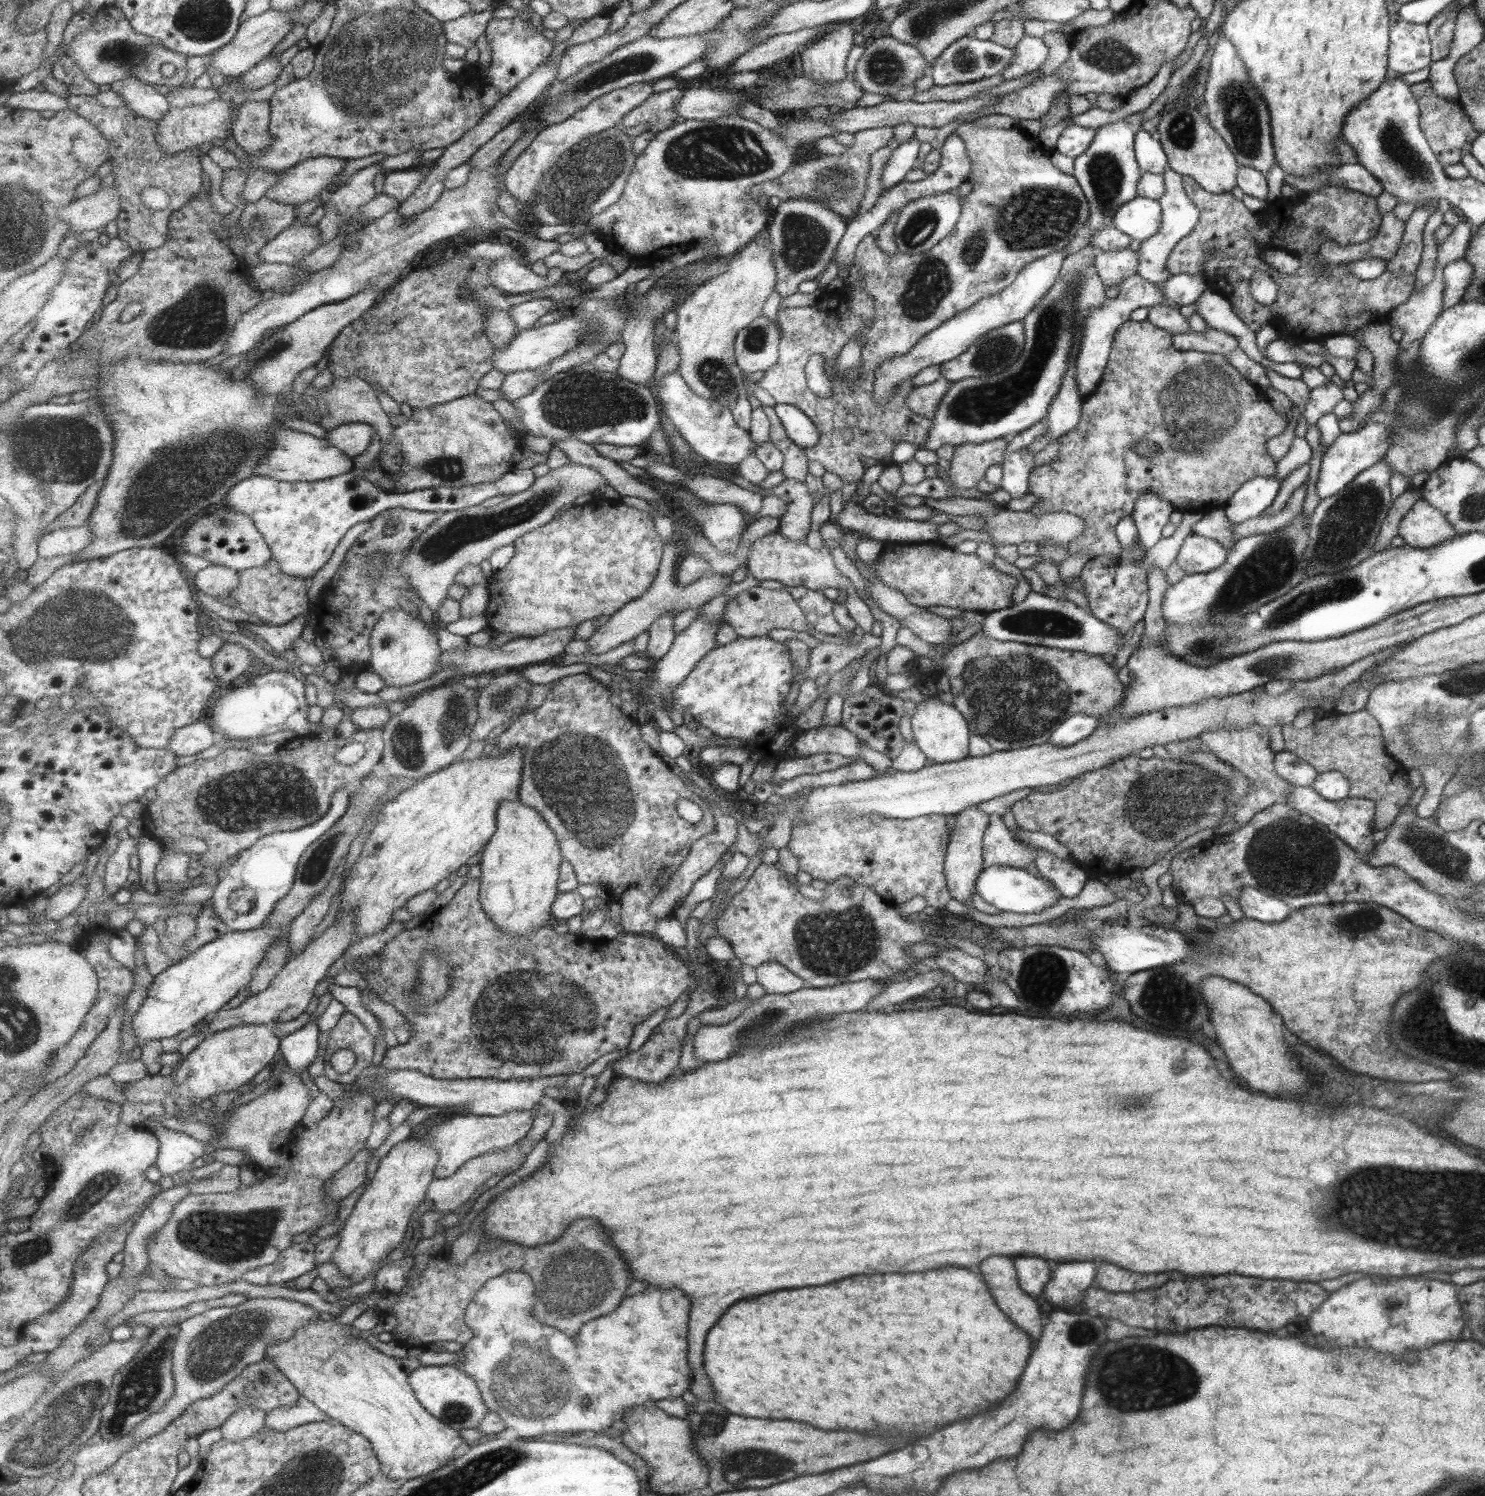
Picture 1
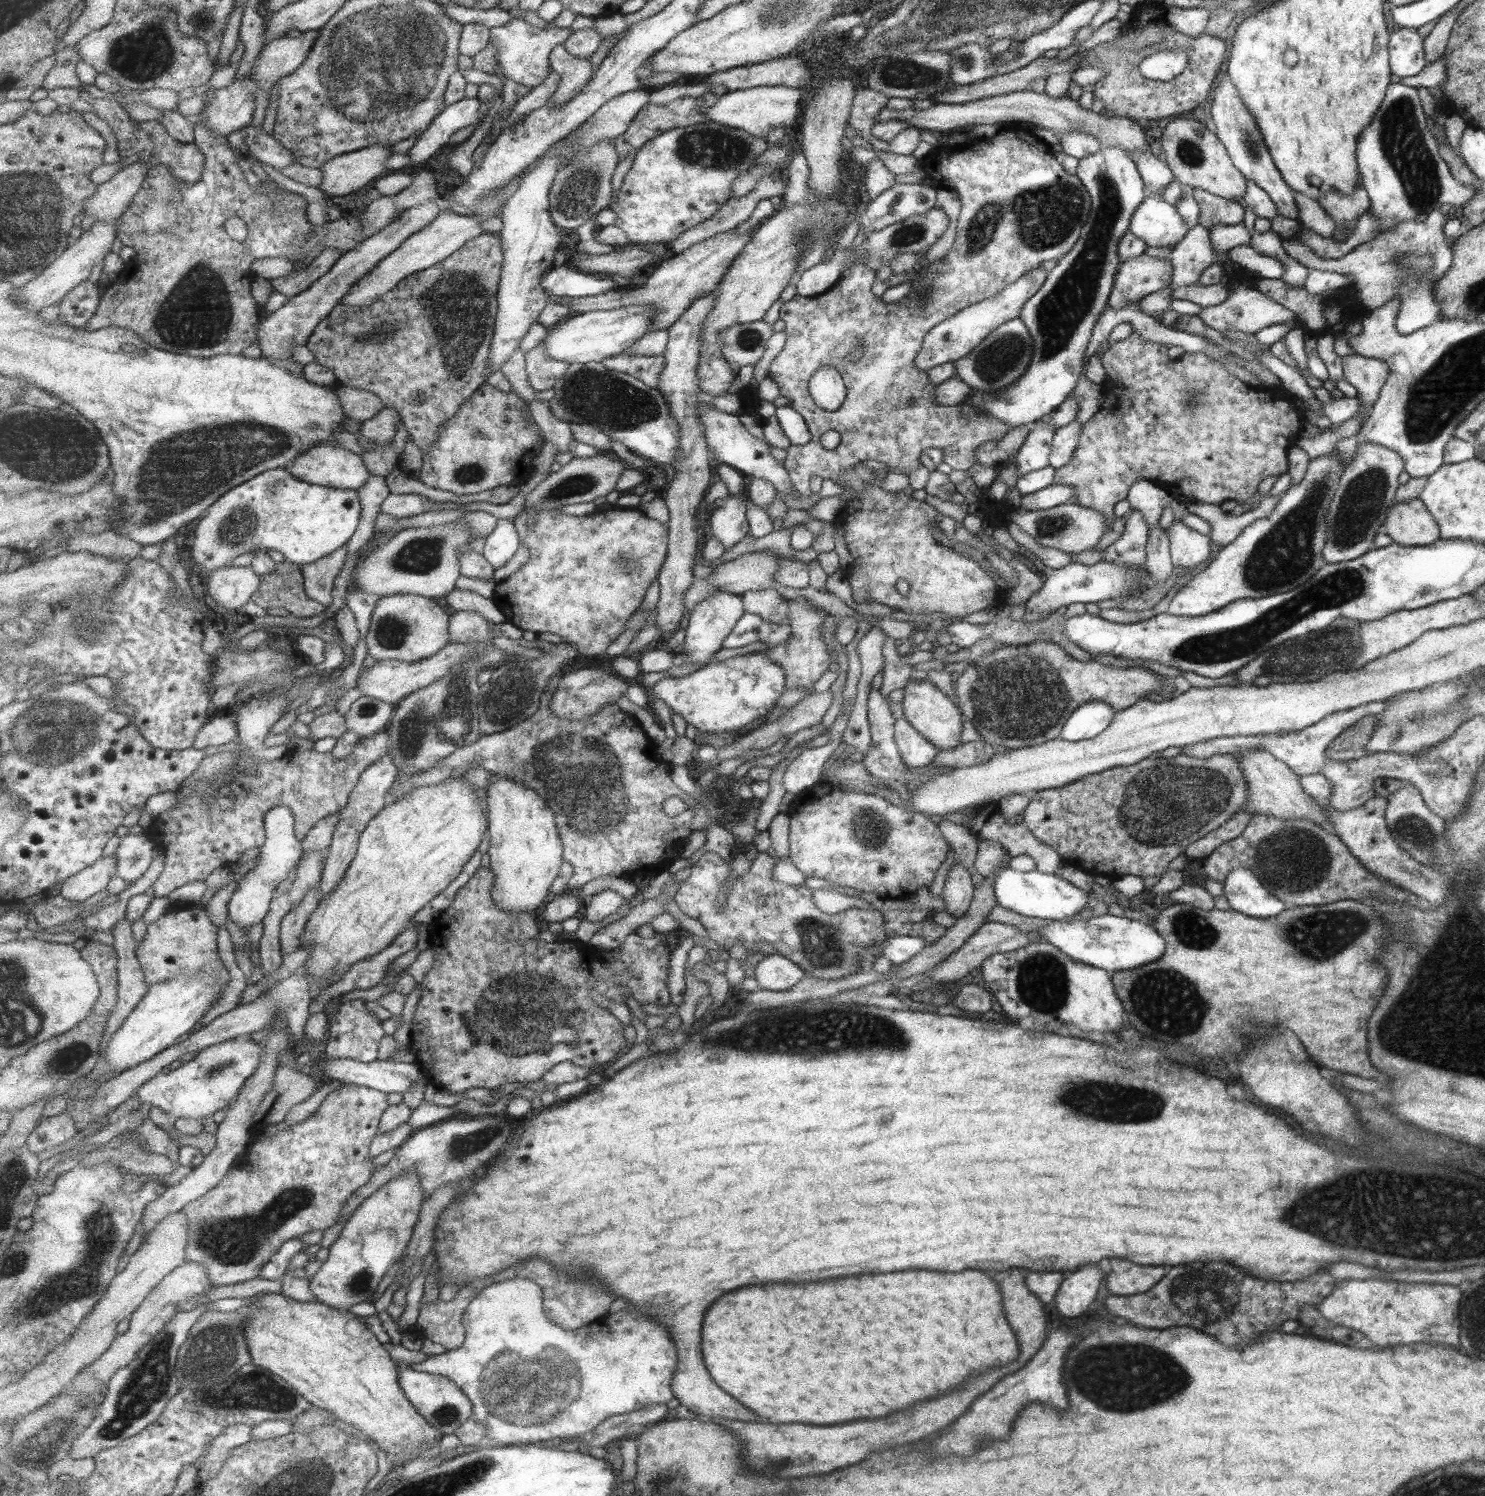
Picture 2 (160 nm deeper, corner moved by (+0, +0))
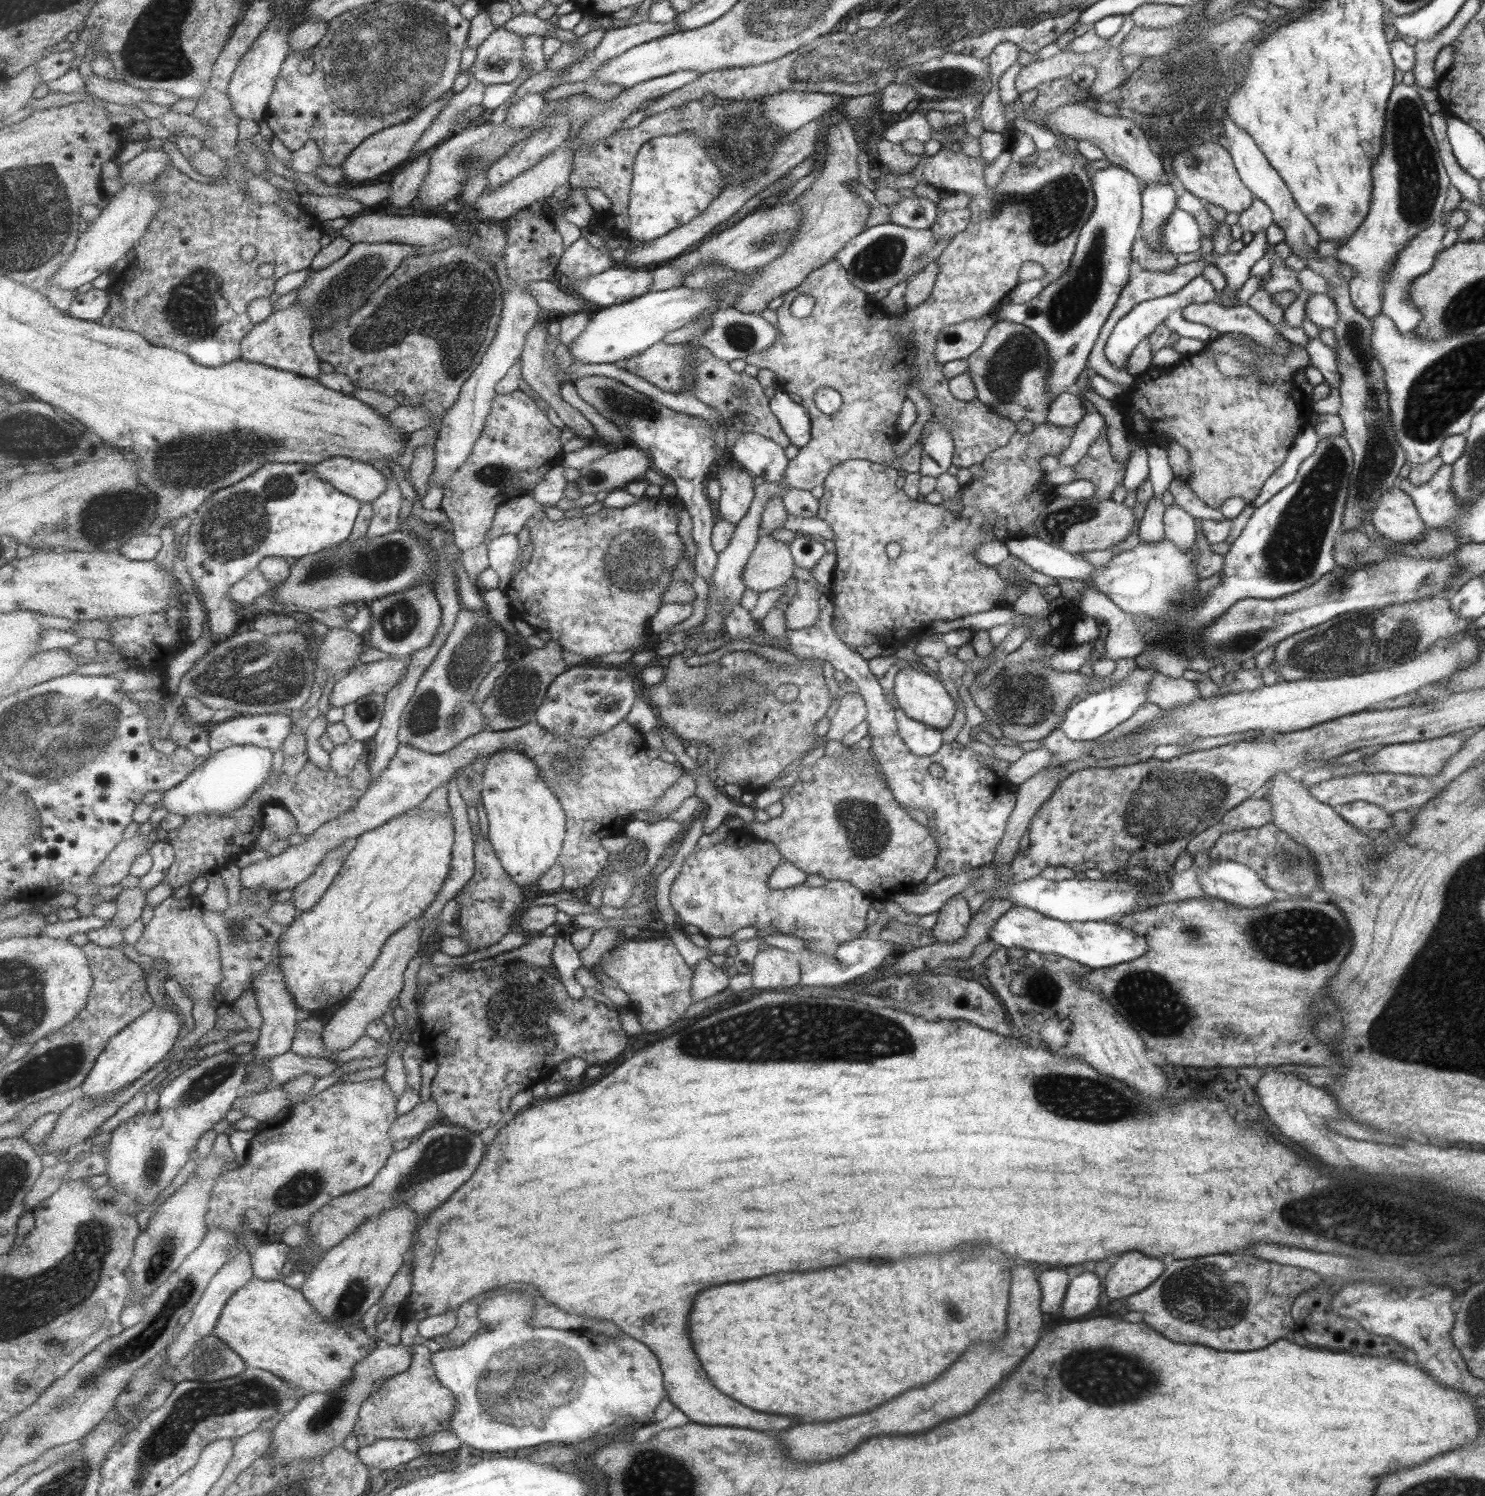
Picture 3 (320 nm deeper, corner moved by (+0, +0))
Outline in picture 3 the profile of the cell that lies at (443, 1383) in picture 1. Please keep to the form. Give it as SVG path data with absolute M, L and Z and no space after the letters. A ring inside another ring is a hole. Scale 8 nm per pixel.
M422 1344L411 1345L407 1349L413 1358L409 1370L385 1381L381 1388L363 1403L358 1424L352 1433L359 1448L371 1446L378 1440L415 1440L447 1430L453 1425L456 1411L454 1392L439 1381L438 1373L431 1362L434 1352Z

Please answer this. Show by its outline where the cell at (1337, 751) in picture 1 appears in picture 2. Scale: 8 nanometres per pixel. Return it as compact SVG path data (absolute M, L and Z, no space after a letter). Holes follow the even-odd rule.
M1375 715L1360 717L1351 727L1333 733L1330 743L1323 747L1327 758L1350 761L1369 755L1363 746L1374 732L1374 718Z

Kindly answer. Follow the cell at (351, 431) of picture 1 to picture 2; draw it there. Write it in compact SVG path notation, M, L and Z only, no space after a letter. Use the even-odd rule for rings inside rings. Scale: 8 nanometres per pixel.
M386 407L376 418L361 424L358 434L372 444L387 445L397 436L397 424L401 423L404 423L401 414Z

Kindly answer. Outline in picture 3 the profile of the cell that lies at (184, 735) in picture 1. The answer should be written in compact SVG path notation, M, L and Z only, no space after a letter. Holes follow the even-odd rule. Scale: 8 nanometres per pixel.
M285 713L259 714L255 716L234 715L232 718L210 727L211 748L213 752L216 752L225 750L233 745L247 746L248 744L255 744L275 752L291 736L294 720L295 714L287 717Z

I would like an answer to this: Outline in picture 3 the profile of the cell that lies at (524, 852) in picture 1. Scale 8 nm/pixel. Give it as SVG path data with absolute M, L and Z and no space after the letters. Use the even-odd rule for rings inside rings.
M507 749L491 755L487 761L483 772L482 802L489 822L488 834L511 880L515 880L515 884L519 884L527 896L529 886L537 886L547 870L558 864L566 840L568 818L559 797L543 780L539 767L530 756L515 749Z

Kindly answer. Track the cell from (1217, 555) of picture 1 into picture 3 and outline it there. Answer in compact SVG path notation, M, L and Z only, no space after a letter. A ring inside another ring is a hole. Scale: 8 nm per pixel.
M1169 504L1162 516L1165 539L1181 552L1193 551L1196 549L1194 522L1195 519L1177 504Z

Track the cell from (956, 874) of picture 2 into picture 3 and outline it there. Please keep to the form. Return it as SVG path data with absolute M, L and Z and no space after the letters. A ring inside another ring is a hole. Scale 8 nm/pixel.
M961 894L948 899L936 914L937 922L930 929L937 943L953 944L966 935L972 918Z

